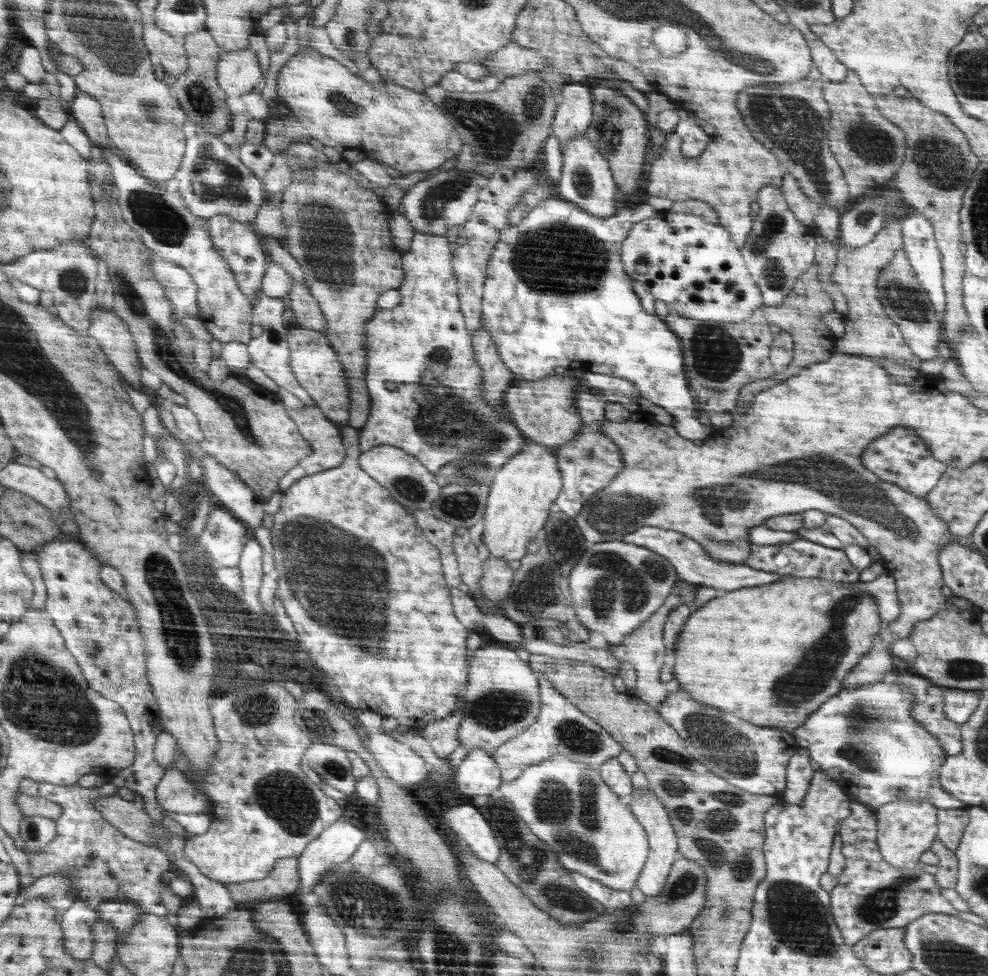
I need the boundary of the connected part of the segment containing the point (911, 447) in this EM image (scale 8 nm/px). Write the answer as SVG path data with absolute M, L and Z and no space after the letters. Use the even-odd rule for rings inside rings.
M908 427L891 428L888 434L874 439L865 451L862 452L864 468L881 477L882 480L896 484L916 496L925 496L932 491L946 470L946 465L938 462L930 454L930 448L925 440Z

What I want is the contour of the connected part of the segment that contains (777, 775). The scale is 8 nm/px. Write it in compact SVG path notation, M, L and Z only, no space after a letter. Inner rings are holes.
M674 688L657 712L682 737L686 750L710 772L755 795L780 796L787 785L786 767L796 752L792 734L785 730L755 725L732 713L694 700L684 689Z

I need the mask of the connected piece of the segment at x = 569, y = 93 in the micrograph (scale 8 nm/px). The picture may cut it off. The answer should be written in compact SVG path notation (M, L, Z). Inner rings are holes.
M584 82L566 84L561 92L557 119L554 120L554 134L562 148L578 135L585 135L585 130L592 124L593 98L591 88Z

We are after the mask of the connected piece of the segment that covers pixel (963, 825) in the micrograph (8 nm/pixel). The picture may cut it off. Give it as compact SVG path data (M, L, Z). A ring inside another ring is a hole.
M967 807L956 809L938 809L937 839L951 851L956 851L961 844L962 836L969 825L970 816Z

